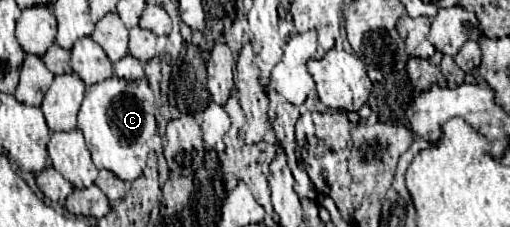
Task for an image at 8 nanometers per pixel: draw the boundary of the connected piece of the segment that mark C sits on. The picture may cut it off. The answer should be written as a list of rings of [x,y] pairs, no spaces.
[[[112,76],[108,80],[92,84],[78,112],[78,128],[84,132],[86,146],[96,168],[106,168],[126,182],[138,178],[146,166],[150,152],[148,140],[156,134],[154,112],[154,92],[146,78],[124,80]]]

